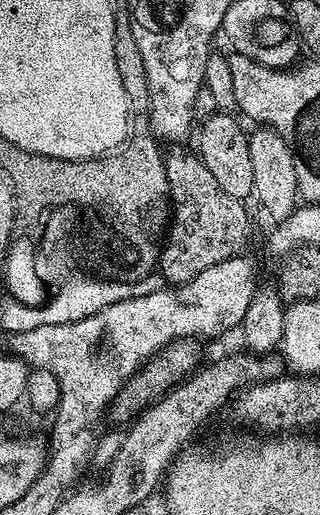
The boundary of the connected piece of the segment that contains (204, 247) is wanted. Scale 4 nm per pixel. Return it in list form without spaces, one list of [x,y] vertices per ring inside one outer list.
[[[176,147],[164,158],[168,195],[170,198],[170,224],[158,253],[158,270],[164,275],[169,286],[175,287],[194,279],[198,271],[206,271],[206,267],[214,267],[214,263],[222,263],[226,259],[243,254],[244,244],[248,241],[248,213],[244,210],[245,202],[234,195],[226,195],[214,175],[206,168],[206,163],[195,152],[183,153],[183,148]]]

